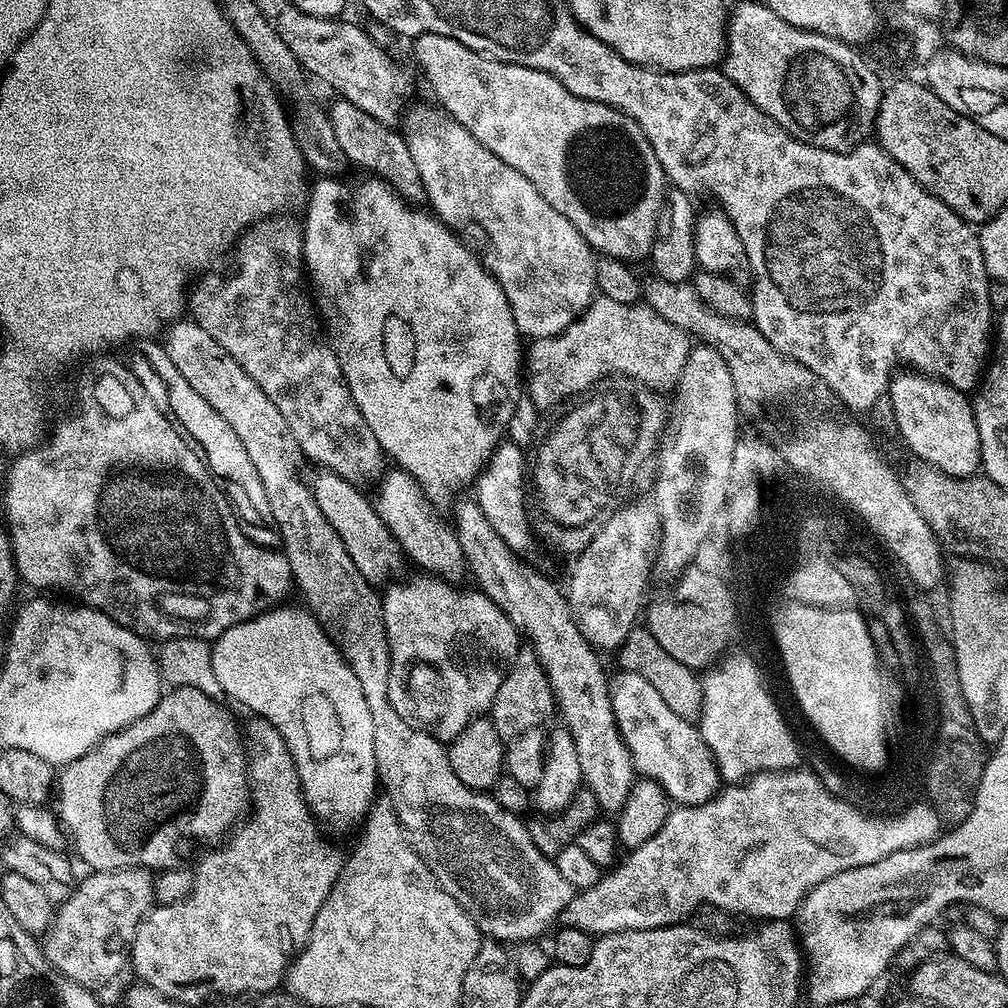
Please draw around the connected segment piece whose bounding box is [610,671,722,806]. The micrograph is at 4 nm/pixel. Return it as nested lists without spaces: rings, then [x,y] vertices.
[[[621,671],[619,675],[613,675],[610,680],[612,713],[626,746],[632,752],[632,764],[637,773],[649,780],[657,780],[664,787],[664,793],[668,795],[669,801],[677,805],[698,806],[712,799],[721,791],[722,781],[720,772],[716,769],[716,759],[712,757],[710,746],[706,746],[699,727],[693,721],[678,718],[678,714],[674,714],[670,706],[666,706],[658,690],[654,690],[654,686],[650,686],[650,682],[642,678],[642,674]]]

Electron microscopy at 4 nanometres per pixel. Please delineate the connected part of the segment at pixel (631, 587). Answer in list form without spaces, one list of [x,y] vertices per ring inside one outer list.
[[[649,499],[636,500],[621,505],[590,546],[577,555],[566,595],[575,624],[597,651],[617,651],[637,625],[659,548],[660,516],[656,505]]]

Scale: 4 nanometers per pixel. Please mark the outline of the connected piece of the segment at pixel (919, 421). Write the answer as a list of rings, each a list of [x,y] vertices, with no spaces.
[[[900,370],[888,384],[886,400],[887,403],[892,403],[892,416],[896,419],[896,428],[915,459],[923,460],[924,463],[951,476],[974,476],[981,471],[976,409],[973,401],[953,384],[945,384],[933,376],[923,376],[921,372]]]

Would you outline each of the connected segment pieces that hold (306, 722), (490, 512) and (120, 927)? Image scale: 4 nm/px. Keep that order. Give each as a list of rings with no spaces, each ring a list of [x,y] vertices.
[[[288,607],[269,608],[252,620],[230,626],[230,630],[211,641],[214,675],[225,697],[228,695],[234,703],[249,708],[253,717],[270,721],[274,730],[282,734],[294,758],[308,808],[317,821],[332,828],[352,828],[355,824],[357,827],[363,825],[368,809],[378,796],[374,721],[370,719],[362,686],[332,637],[307,607]]]
[[[501,442],[496,451],[480,471],[474,485],[476,504],[486,514],[486,522],[494,526],[498,538],[510,546],[517,554],[528,554],[532,548],[532,528],[528,525],[528,516],[524,513],[524,455],[525,449],[511,442]]]
[[[119,868],[113,872],[89,871],[88,877],[81,879],[73,888],[70,898],[66,898],[55,909],[52,925],[42,936],[44,957],[66,978],[78,982],[83,988],[97,990],[108,984],[119,974],[130,960],[132,939],[141,920],[154,907],[154,876],[147,868]]]

